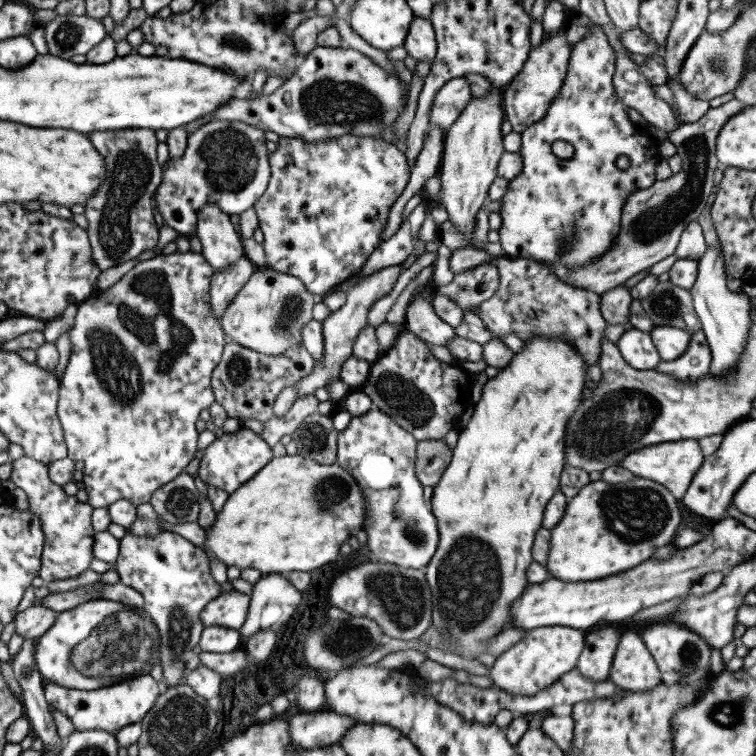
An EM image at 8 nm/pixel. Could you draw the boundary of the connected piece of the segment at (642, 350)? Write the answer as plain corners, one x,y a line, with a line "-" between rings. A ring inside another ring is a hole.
636,328
626,330
615,344
623,361
631,366
631,369
655,369
655,366
660,362
659,354
647,331

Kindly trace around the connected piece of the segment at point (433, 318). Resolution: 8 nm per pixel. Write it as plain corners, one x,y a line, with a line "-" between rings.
425,289
412,293
404,312
404,328
427,343
444,346
455,335
454,329
433,312
432,295

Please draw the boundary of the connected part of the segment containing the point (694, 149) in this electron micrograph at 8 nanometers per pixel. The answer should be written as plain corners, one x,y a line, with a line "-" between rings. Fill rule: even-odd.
731,98
717,107
709,108
697,122
679,124
675,130
669,132
667,139
677,149
676,155
681,158
681,170
667,179
656,180
649,188
627,194
621,206
619,231
611,247
603,256
579,267
553,268
559,280
569,286
585,288
600,295
623,285
633,274
649,269
655,262
674,254
679,235
687,223
695,221
701,214
710,194
713,170
718,165
714,154
715,137
719,129
723,128
723,123
743,106
741,102

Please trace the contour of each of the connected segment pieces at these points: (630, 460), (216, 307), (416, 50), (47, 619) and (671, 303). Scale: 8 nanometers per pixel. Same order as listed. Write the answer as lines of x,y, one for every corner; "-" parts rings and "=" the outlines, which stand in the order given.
687,439
675,442
662,442
658,445
645,445
623,456
618,465
634,474
635,477
652,480
652,482
663,486
679,501
689,487
695,471
701,465
703,458
697,441
=
243,256
234,265
227,266
223,270
213,270
209,281
209,298
211,298
209,304
211,304
211,314
217,318
217,321
231,302
231,298
239,292
256,269
=
413,16
407,36
403,41
406,54
415,58
416,62
424,60
431,62
435,56
436,42
434,30
429,19
=
31,605
27,609
18,612
13,619
15,634
24,640
34,641
40,637
55,623
57,611
45,607
45,605
=
671,281
658,282
642,300
645,316
654,326
671,326
692,333
700,326
697,322
691,295
688,290
675,286

